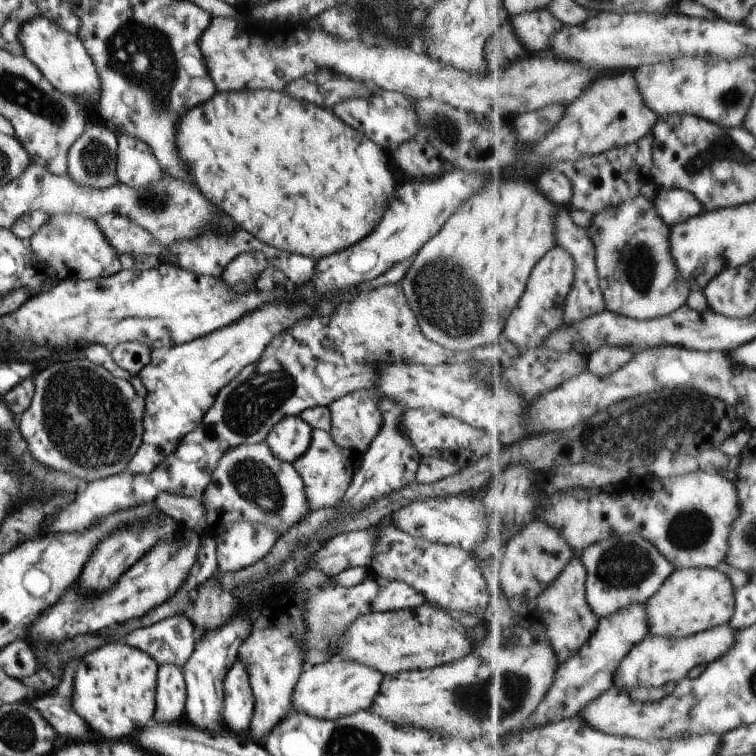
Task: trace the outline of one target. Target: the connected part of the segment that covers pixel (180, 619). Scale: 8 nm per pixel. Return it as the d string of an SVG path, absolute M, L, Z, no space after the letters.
M185 614L135 629L122 638L128 646L152 656L158 666L169 664L178 668L184 668L197 641L194 626Z

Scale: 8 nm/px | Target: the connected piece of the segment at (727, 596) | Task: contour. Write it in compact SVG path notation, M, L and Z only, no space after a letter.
M719 568L677 570L646 604L652 635L678 639L730 624L736 616L736 589Z

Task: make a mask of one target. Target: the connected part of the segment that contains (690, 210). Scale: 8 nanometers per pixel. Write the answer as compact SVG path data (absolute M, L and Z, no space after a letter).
M666 188L660 190L656 203L656 210L660 211L660 218L664 218L664 222L668 226L676 226L682 222L688 222L691 218L696 218L706 210L701 200L696 198L689 190L681 188Z

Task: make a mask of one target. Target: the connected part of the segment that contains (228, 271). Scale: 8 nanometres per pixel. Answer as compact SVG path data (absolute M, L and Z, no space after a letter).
M247 252L231 260L221 274L221 279L234 290L246 294L251 284L266 270L269 262L262 252Z

